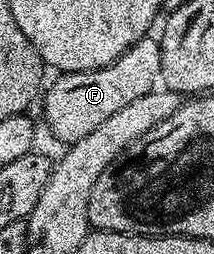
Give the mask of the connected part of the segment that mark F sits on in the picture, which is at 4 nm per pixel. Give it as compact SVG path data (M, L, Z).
M153 36L141 38L131 48L127 48L127 52L119 56L119 60L103 68L80 70L74 74L65 72L57 76L53 83L50 81L43 94L44 125L66 144L83 140L83 136L95 132L95 128L99 128L103 120L108 120L112 114L119 112L119 108L139 100L139 96L147 96L147 92L158 85L160 76L160 41Z

